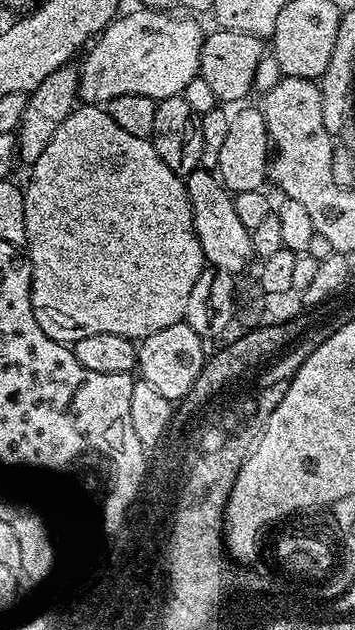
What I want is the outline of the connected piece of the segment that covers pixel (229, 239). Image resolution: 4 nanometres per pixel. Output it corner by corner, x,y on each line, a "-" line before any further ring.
198,167
194,173
188,174
187,188
195,231
199,243
203,247
206,262
212,268
240,275
252,261
255,261
255,254
252,232
239,219
234,194
230,193
220,180
204,167

